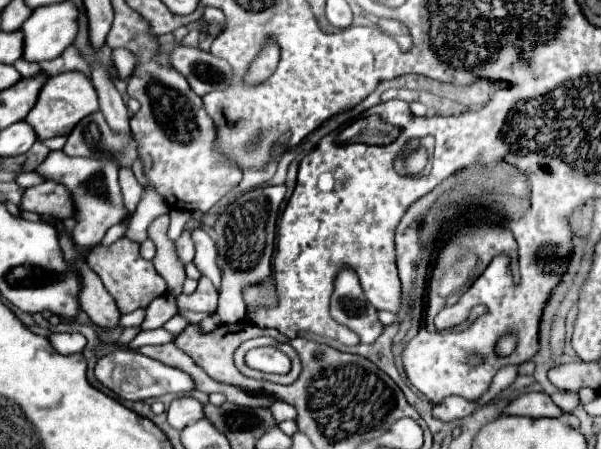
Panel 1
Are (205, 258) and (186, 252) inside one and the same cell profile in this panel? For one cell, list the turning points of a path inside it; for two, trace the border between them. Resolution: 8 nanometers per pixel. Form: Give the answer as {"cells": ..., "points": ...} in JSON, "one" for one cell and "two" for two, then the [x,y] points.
{"cells":"two","points":[[194,230],[192,233],[192,239],[196,248],[194,261]]}

